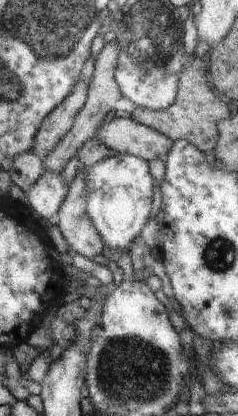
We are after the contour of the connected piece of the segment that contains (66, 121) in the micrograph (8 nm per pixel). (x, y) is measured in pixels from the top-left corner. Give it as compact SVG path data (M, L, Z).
M79 79L79 82L75 82L75 90L71 90L71 96L66 98L65 102L61 102L55 110L51 110L42 122L33 149L40 157L47 156L57 143L61 142L61 137L71 130L75 116L85 104L87 92L87 84Z

